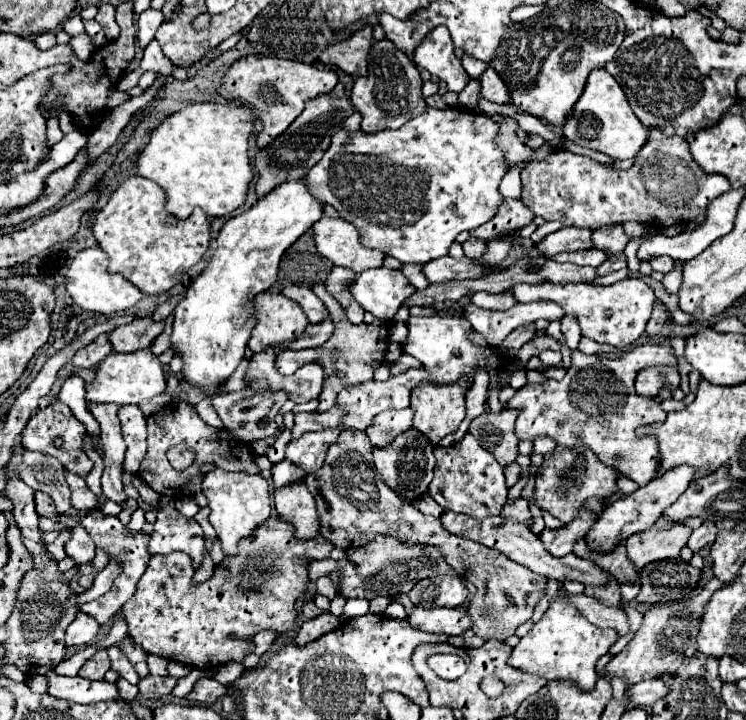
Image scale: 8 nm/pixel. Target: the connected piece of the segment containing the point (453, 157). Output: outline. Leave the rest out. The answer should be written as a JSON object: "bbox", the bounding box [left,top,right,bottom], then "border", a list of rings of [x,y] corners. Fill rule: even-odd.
{"bbox":[305,108,507,264],"border":[[[427,108],[421,116],[413,118],[411,122],[403,124],[399,130],[381,130],[381,132],[373,132],[373,134],[365,134],[363,130],[357,130],[355,134],[347,134],[347,132],[339,132],[331,138],[331,146],[329,150],[323,154],[323,158],[309,170],[307,178],[305,178],[305,186],[307,190],[323,204],[331,204],[341,218],[345,218],[347,222],[351,222],[357,230],[359,230],[359,240],[365,248],[377,248],[381,252],[385,252],[387,256],[397,258],[399,262],[413,262],[413,264],[425,264],[433,258],[441,258],[447,256],[449,246],[455,242],[455,236],[463,230],[473,230],[481,224],[485,224],[487,220],[493,218],[493,214],[497,212],[497,206],[501,204],[503,196],[499,194],[499,182],[503,178],[503,174],[507,172],[507,164],[503,160],[503,152],[499,148],[495,148],[495,134],[497,134],[497,126],[495,122],[479,112],[473,110],[465,110],[465,108],[445,108],[445,110],[437,110],[437,108]]]}

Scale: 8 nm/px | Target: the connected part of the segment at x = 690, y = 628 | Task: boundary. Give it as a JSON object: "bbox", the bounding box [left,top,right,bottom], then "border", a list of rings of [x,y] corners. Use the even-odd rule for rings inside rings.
{"bbox":[605,576,725,686],"border":[[[713,576],[703,588],[695,588],[689,596],[675,602],[657,604],[651,610],[647,610],[643,614],[643,624],[635,632],[633,640],[617,656],[613,656],[605,668],[619,678],[627,678],[629,686],[641,680],[655,678],[659,674],[675,674],[683,658],[693,656],[697,652],[697,634],[705,612],[705,604],[709,604],[709,598],[715,594],[715,590],[723,586],[725,584],[717,576]]]}

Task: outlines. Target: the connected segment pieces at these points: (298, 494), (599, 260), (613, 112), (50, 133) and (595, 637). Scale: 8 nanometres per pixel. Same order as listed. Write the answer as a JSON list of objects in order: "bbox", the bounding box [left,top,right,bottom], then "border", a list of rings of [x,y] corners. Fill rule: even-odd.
[{"bbox":[275,482,319,538],"border":[[[293,482],[289,486],[275,490],[275,508],[281,518],[289,518],[299,538],[315,538],[319,532],[319,518],[315,512],[315,498],[309,494],[307,484]]]},{"bbox":[553,248,607,266],"border":[[[589,248],[589,250],[581,250],[581,252],[561,252],[557,256],[553,256],[553,260],[557,262],[571,262],[577,266],[601,266],[607,260],[607,254],[599,248]]]},{"bbox":[563,68,647,160],"border":[[[605,68],[593,70],[593,74],[589,74],[585,90],[577,100],[577,106],[573,106],[573,114],[565,120],[563,134],[579,146],[603,152],[617,160],[635,158],[647,140],[645,126],[637,122],[637,116],[633,114],[621,86],[617,84],[617,80],[611,78]]]},{"bbox":[47,118,65,144],"border":[[[49,118],[47,120],[47,138],[49,138],[49,144],[57,144],[65,134],[61,132],[61,126],[59,126],[59,118]]]},{"bbox":[509,592,619,690],"border":[[[561,592],[557,594],[547,612],[541,616],[541,620],[521,638],[521,642],[513,648],[509,656],[509,664],[513,668],[521,668],[529,674],[543,676],[547,680],[575,680],[579,688],[593,690],[597,682],[597,660],[609,652],[613,642],[619,638],[619,634],[613,628],[597,628],[593,626],[571,602],[569,594]]]}]

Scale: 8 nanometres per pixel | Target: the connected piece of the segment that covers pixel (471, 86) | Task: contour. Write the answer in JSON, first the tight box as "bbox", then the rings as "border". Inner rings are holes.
{"bbox":[459,79,479,108],"border":[[[470,79],[463,92],[459,92],[459,104],[465,108],[477,108],[479,100],[479,81]]]}

